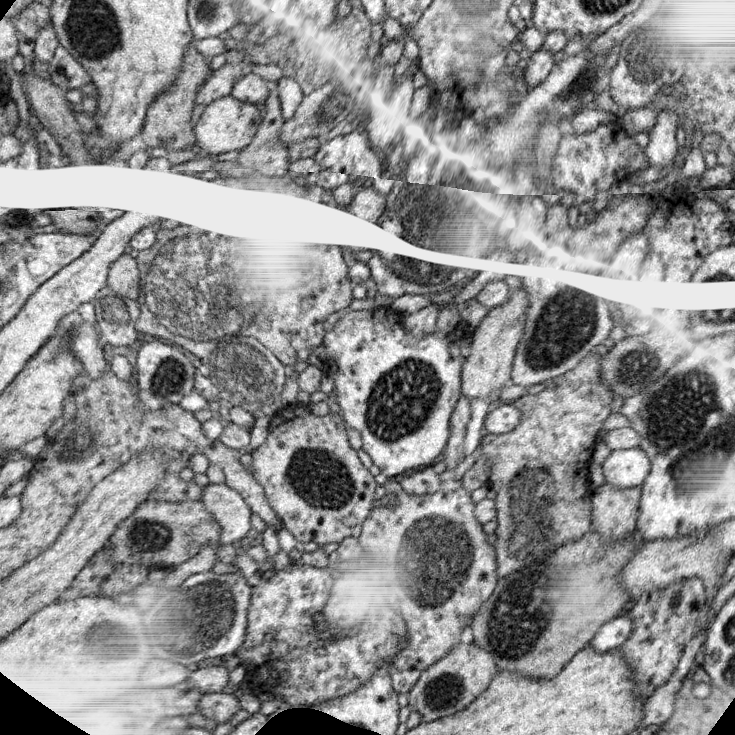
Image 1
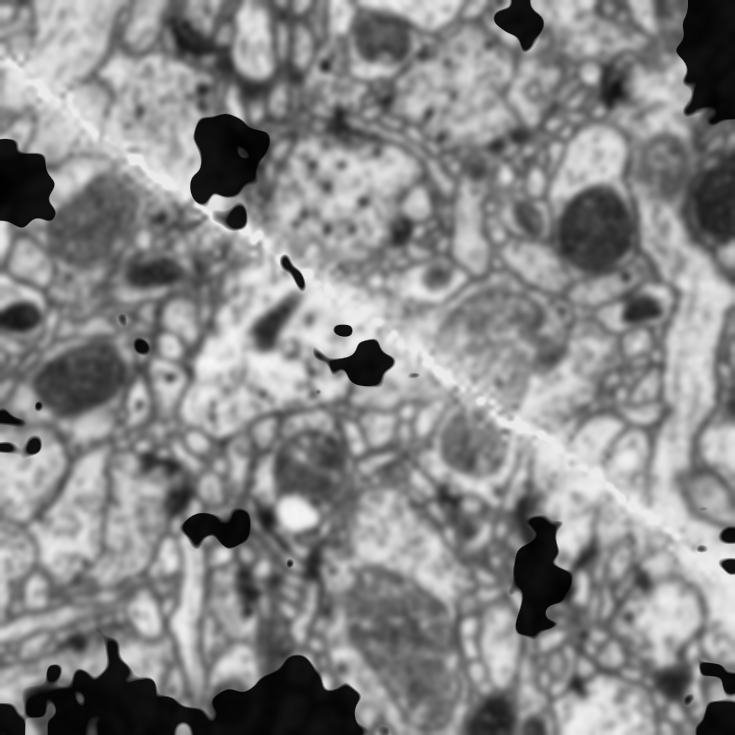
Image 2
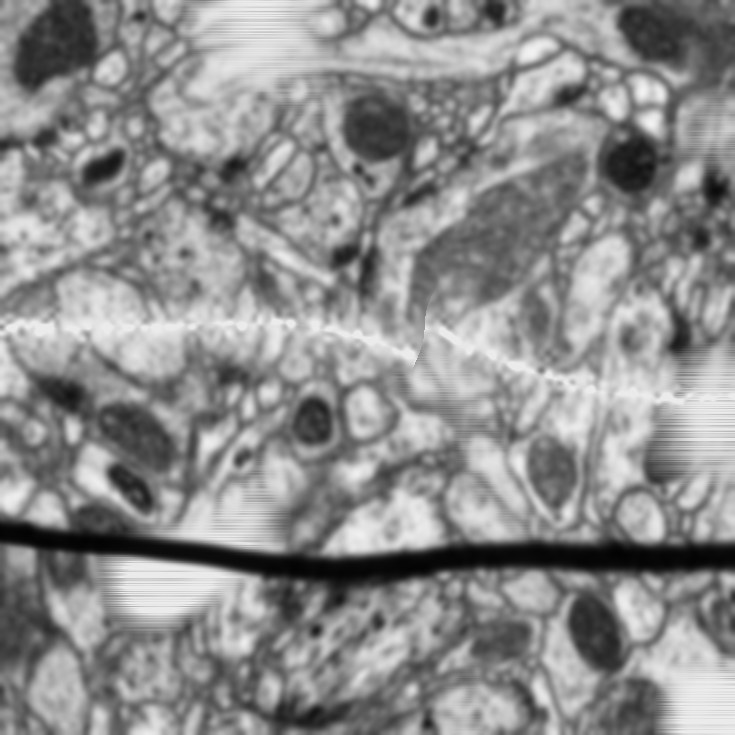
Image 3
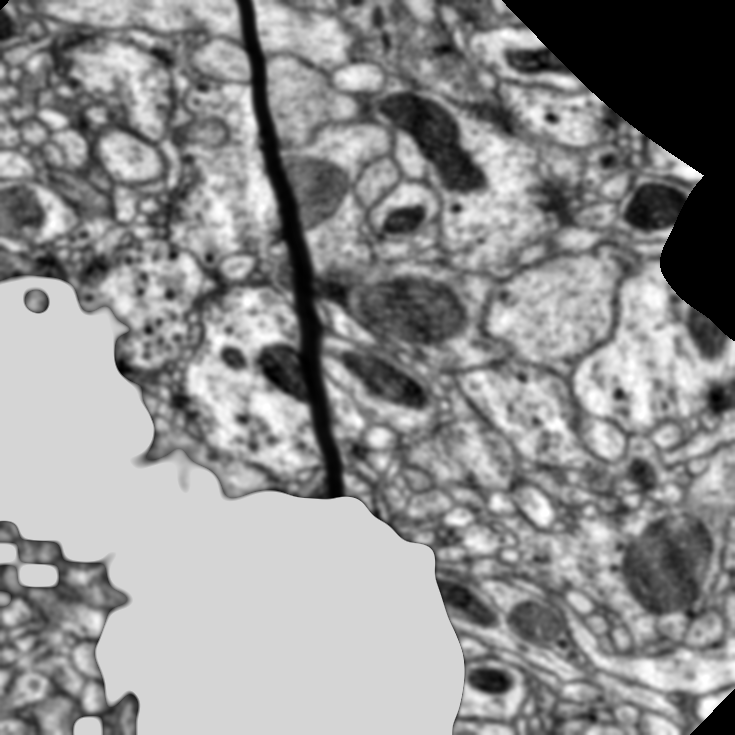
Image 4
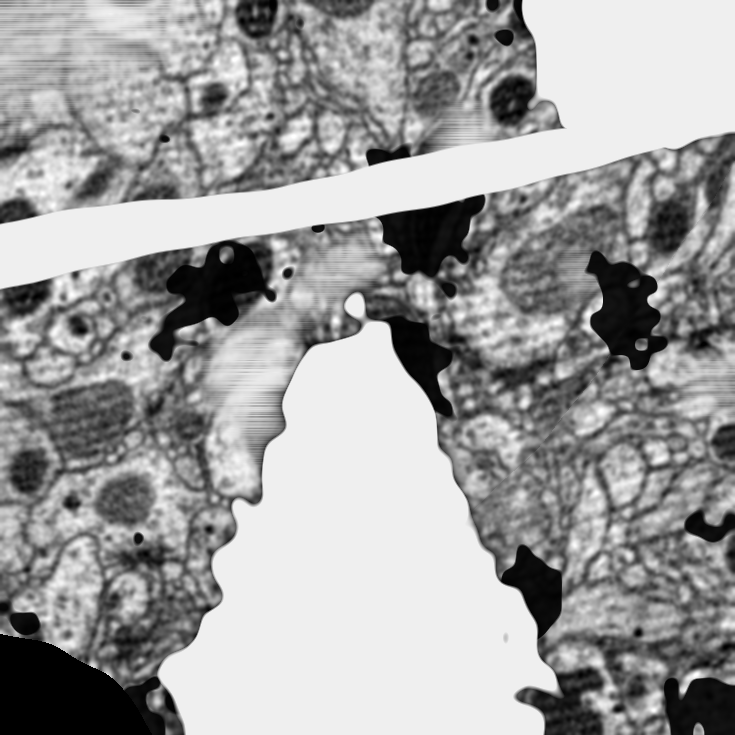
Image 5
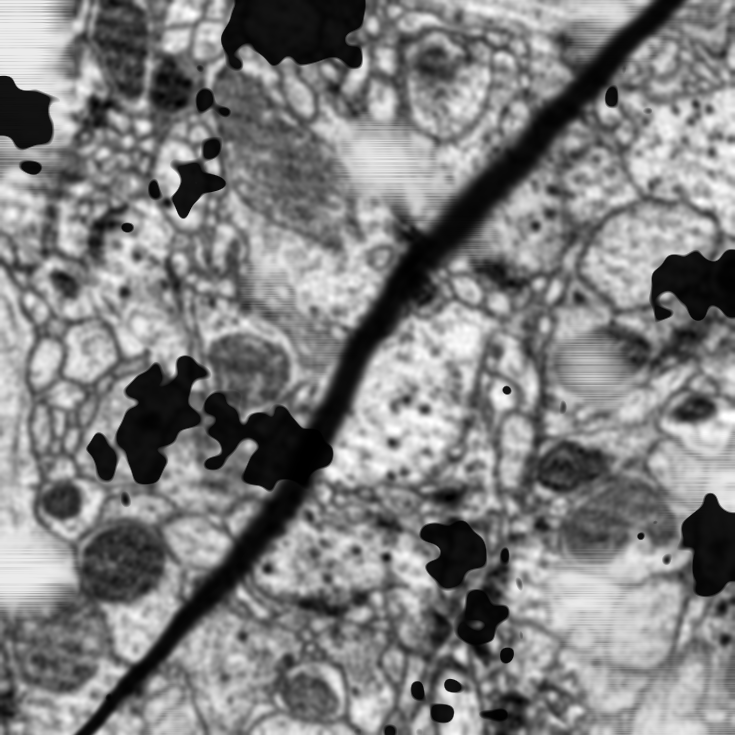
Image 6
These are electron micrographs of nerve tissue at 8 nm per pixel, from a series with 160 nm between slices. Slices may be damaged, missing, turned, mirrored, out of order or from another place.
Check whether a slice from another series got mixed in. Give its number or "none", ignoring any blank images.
none

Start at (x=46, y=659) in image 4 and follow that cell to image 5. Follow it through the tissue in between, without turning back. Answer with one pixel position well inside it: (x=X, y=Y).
(x=658, y=482)

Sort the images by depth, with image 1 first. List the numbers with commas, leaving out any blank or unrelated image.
1, 5, 4, 2, 6, 3

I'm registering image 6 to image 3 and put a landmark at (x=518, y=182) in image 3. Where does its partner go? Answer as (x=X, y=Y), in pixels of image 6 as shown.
(x=277, y=115)

